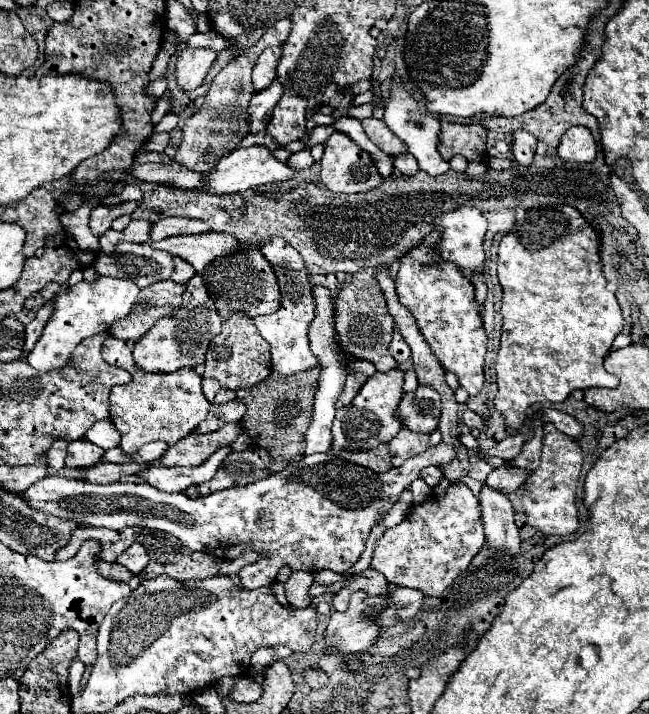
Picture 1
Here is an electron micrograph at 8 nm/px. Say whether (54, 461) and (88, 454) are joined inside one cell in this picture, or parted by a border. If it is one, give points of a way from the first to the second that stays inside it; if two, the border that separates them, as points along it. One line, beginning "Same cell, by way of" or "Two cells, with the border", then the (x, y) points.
Two cells, with the border (65, 467), (65, 460), (69, 442)

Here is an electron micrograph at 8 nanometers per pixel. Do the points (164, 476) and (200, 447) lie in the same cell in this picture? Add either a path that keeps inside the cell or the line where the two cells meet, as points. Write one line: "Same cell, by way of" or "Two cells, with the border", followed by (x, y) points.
Two cells, with the border (163, 466), (197, 467), (202, 465), (208, 457), (211, 457), (212, 453), (218, 452), (218, 449), (230, 446)

